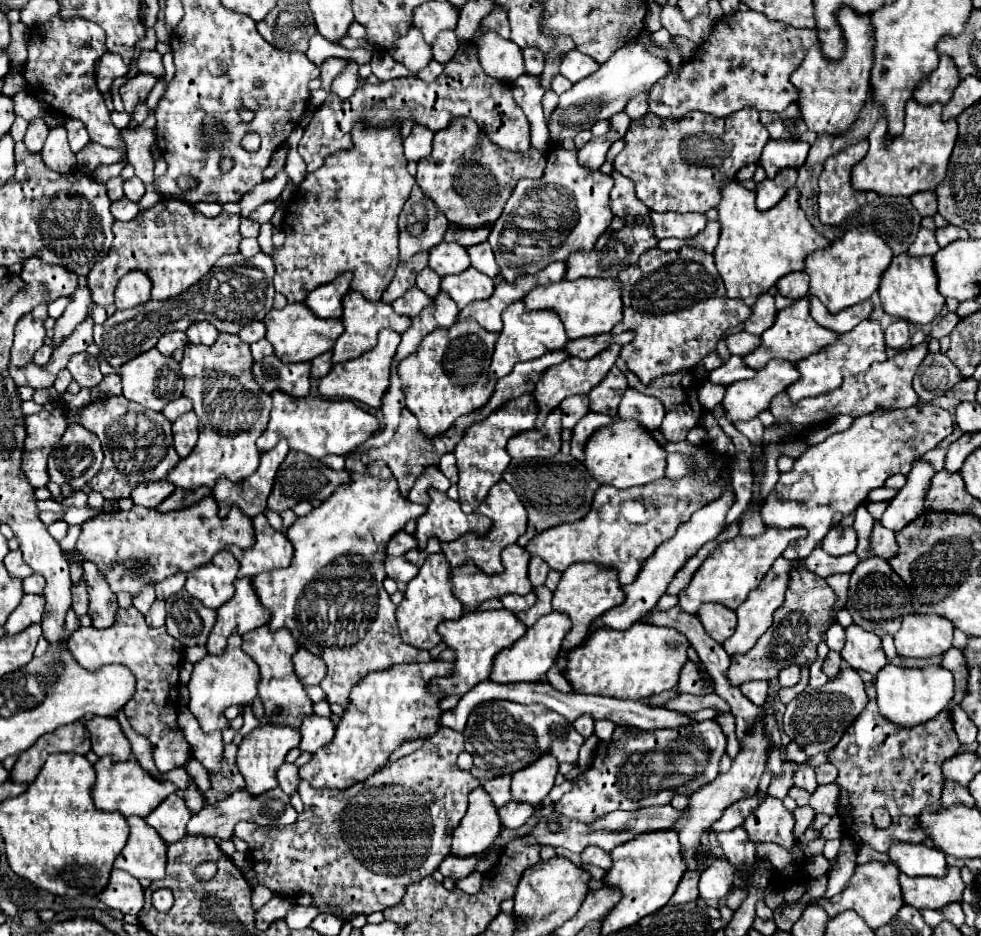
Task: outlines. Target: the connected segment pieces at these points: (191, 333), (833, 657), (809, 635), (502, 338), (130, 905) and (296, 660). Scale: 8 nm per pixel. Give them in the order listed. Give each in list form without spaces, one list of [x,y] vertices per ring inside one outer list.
[[[209,321],[191,325],[185,333],[187,333],[187,339],[189,339],[191,343],[201,343],[201,345],[213,345],[213,341],[215,341],[217,335],[219,335],[219,331],[217,331],[213,325],[209,325]]]
[[[829,651],[827,657],[825,657],[825,661],[823,661],[823,673],[827,677],[833,677],[833,675],[839,673],[839,665],[841,665],[841,655]]]
[[[803,559],[793,563],[789,573],[789,587],[785,591],[785,601],[781,609],[773,615],[773,625],[757,639],[755,647],[745,655],[733,657],[729,667],[729,681],[741,685],[751,679],[773,679],[787,665],[811,665],[817,661],[817,645],[821,643],[821,635],[835,623],[831,611],[837,605],[837,595],[825,583],[825,579],[811,573]]]
[[[517,301],[517,305],[509,305],[509,309],[505,309],[503,313],[503,329],[499,333],[499,339],[495,343],[495,353],[491,357],[491,367],[489,367],[489,377],[491,379],[501,379],[507,373],[511,373],[513,365],[519,361],[529,361],[535,357],[541,357],[549,351],[555,349],[563,349],[563,345],[567,343],[567,333],[565,327],[561,325],[561,319],[557,317],[557,313],[525,313],[523,309],[523,301]]]
[[[113,869],[107,887],[99,893],[99,899],[111,909],[137,915],[143,907],[143,887],[135,877],[129,877],[129,873]]]
[[[299,649],[295,655],[293,655],[293,665],[295,665],[295,673],[299,677],[299,681],[305,685],[305,687],[311,687],[311,685],[319,685],[327,673],[327,667],[325,663],[315,657],[313,653],[305,651],[305,649]]]

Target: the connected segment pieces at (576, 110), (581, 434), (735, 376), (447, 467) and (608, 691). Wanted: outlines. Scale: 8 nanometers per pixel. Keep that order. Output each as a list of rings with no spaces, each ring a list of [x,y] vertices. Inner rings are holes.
[[[633,41],[617,49],[613,57],[603,63],[593,75],[577,81],[569,91],[559,97],[559,105],[549,117],[549,135],[553,143],[561,143],[567,137],[575,137],[583,129],[591,129],[595,121],[611,119],[623,111],[627,101],[639,93],[647,93],[649,87],[669,73],[669,61],[651,55],[643,43]]]
[[[589,411],[573,429],[573,435],[571,435],[571,455],[577,459],[577,461],[583,461],[583,445],[585,441],[601,427],[601,425],[609,425],[611,421],[615,421],[615,417],[609,417],[609,415],[599,415],[599,413],[593,413]]]
[[[731,357],[719,369],[713,369],[709,373],[709,381],[719,385],[731,385],[741,379],[751,379],[753,375],[755,375],[753,369],[745,369],[745,365],[741,365],[741,357]]]
[[[447,453],[447,455],[441,457],[439,469],[445,473],[445,477],[447,477],[451,483],[457,483],[457,465],[455,465],[455,455],[453,455],[453,453]]]
[[[633,623],[625,631],[609,627],[591,631],[587,641],[567,653],[563,677],[575,693],[607,695],[623,701],[645,701],[651,695],[673,689],[679,681],[681,665],[687,661],[687,641],[671,627]]]

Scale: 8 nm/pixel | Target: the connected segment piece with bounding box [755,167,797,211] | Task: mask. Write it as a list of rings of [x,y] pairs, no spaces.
[[[787,167],[781,169],[779,175],[775,179],[765,179],[763,183],[757,185],[757,209],[759,211],[767,211],[773,205],[777,205],[777,201],[787,193],[789,187],[793,187],[797,181],[797,171]]]

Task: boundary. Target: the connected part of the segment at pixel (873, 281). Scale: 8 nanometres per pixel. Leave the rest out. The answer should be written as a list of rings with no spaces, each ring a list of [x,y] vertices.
[[[853,227],[841,239],[833,241],[823,251],[817,251],[805,259],[805,273],[809,275],[809,293],[819,297],[829,313],[839,313],[845,307],[867,301],[877,289],[881,275],[889,267],[893,253],[889,245],[881,243],[881,237],[869,227]]]

